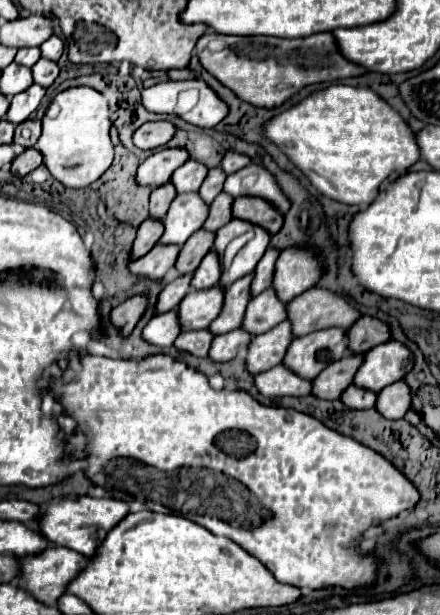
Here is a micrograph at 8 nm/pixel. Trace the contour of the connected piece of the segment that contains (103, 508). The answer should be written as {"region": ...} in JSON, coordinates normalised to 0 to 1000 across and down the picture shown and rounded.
{"region":[[[177,807],[177,810],[132,810],[127,816],[109,820],[105,829],[82,842],[82,862],[123,888],[145,888],[173,894],[191,904],[209,901],[209,894],[236,878],[236,868],[273,849],[273,842],[291,833],[286,816],[259,810],[209,810],[209,807]]]}

